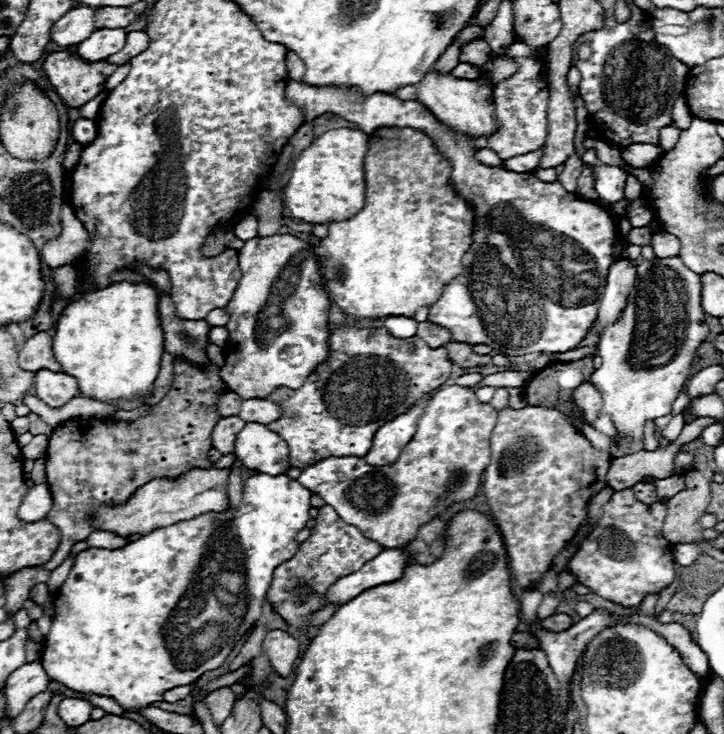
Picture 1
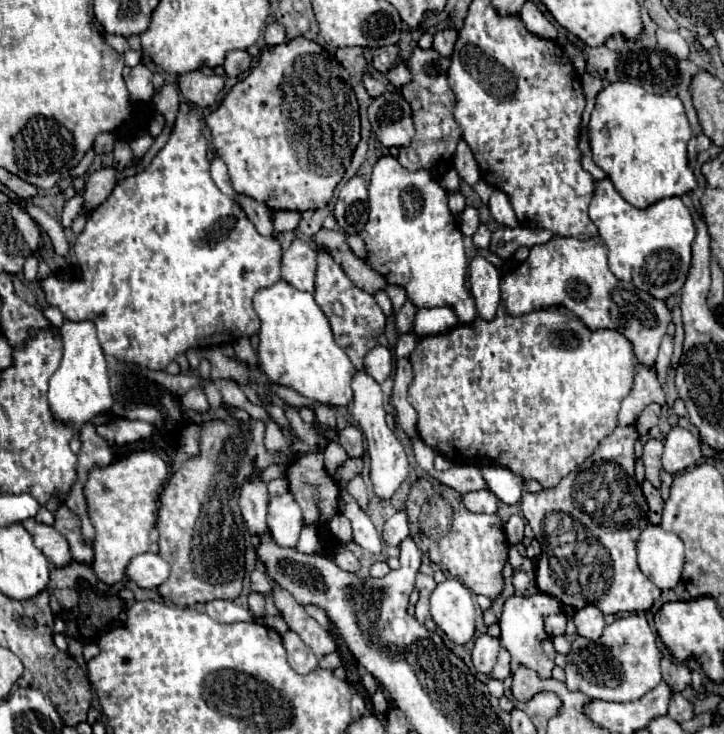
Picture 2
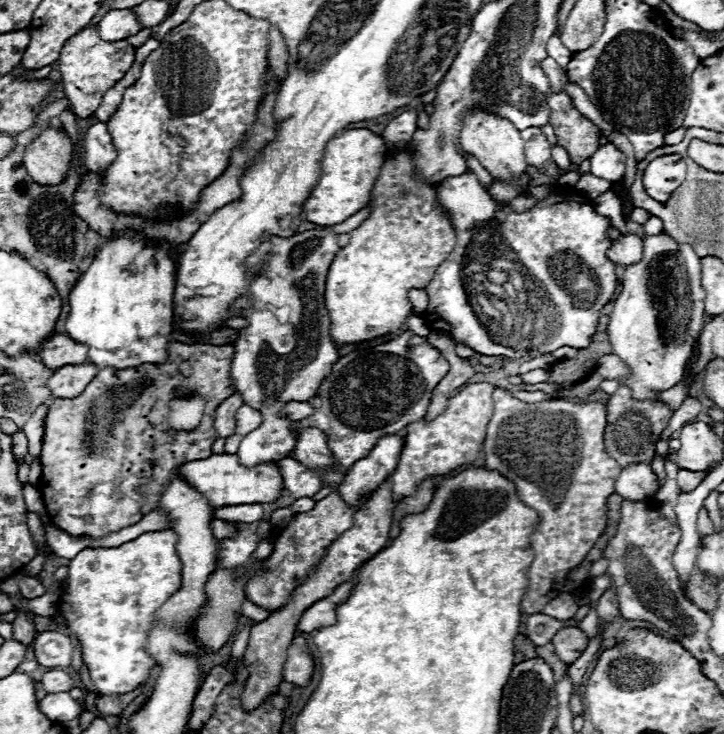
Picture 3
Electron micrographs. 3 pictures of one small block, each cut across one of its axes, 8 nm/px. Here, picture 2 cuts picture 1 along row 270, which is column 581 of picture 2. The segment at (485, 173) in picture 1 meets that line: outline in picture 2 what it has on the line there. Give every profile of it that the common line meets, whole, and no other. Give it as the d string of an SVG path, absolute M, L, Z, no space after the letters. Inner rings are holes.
M618 426L556 488L536 494L524 492L520 500L520 510L542 548L536 566L538 588L566 606L584 608L594 604L604 614L644 612L660 598L660 590L642 574L636 562L636 540L648 526L648 504L634 476L636 438L634 426ZM588 498L596 502L594 514L584 510Z

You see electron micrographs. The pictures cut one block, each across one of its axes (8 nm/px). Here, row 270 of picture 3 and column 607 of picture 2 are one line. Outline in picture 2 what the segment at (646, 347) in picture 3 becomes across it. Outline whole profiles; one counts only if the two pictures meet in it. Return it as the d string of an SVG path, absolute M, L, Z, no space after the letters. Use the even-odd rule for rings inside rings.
M642 614L616 618L610 626L604 628L604 634L598 638L596 644L578 636L570 642L570 652L566 654L566 658L566 688L570 692L582 692L592 700L598 698L608 702L632 702L642 698L662 682L662 654L656 646L656 634L652 634Z

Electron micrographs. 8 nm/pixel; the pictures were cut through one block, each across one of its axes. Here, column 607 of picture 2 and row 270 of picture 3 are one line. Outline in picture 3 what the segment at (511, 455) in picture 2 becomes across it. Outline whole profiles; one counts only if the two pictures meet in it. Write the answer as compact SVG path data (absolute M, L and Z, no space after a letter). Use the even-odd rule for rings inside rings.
M394 148L388 152L370 194L370 216L348 234L350 242L334 256L326 280L326 308L332 324L330 338L336 346L398 332L408 314L412 314L412 304L406 296L408 290L426 288L430 284L430 278L434 278L434 270L450 256L450 250L454 250L456 242L450 216L438 204L436 186L430 186L422 178L414 176L412 154L406 148Z

